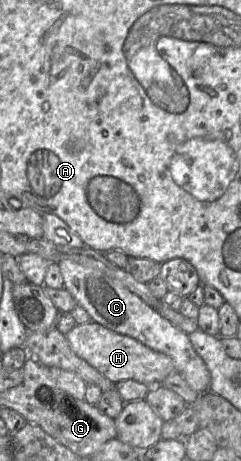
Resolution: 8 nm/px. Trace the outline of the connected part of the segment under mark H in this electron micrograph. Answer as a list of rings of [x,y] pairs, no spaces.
[[[97,322],[77,324],[66,334],[73,352],[109,379],[113,384],[132,379],[149,386],[161,385],[162,381],[176,371],[172,359],[150,349],[140,341],[116,333]]]

